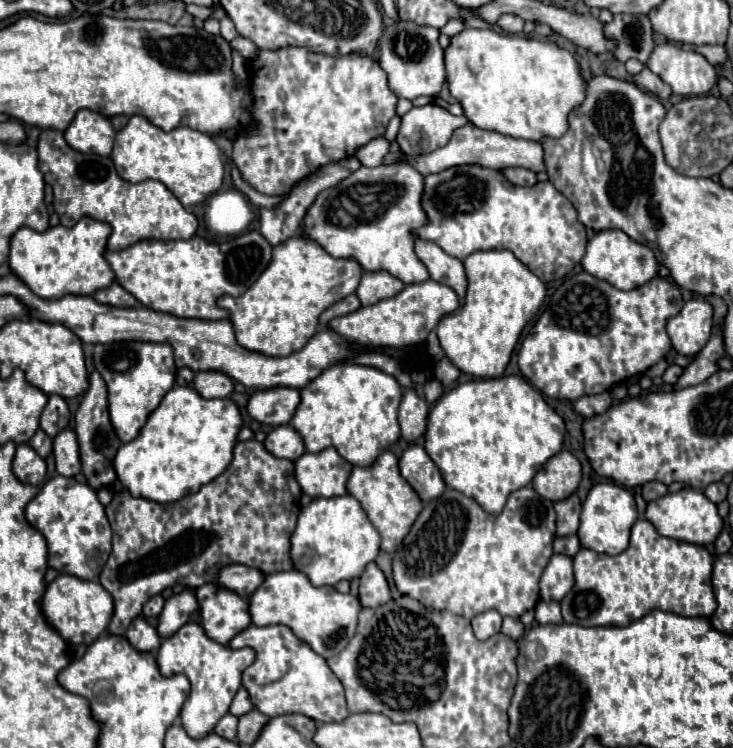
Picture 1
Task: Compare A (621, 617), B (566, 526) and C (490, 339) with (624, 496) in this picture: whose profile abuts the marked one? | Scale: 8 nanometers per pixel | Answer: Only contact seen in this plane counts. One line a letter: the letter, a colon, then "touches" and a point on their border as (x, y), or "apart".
A: touches (618, 553)
B: touches (579, 518)
C: apart

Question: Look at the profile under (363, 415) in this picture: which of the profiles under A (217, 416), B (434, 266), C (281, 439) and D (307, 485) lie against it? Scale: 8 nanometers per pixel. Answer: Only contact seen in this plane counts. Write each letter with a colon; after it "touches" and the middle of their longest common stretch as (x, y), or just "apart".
A: apart
B: apart
C: touches (300, 434)
D: touches (337, 453)

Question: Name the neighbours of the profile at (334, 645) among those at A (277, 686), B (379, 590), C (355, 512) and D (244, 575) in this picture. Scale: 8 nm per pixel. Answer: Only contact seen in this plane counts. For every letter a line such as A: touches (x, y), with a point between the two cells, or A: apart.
A: touches (294, 634)
B: touches (359, 599)
C: touches (311, 581)
D: touches (258, 587)

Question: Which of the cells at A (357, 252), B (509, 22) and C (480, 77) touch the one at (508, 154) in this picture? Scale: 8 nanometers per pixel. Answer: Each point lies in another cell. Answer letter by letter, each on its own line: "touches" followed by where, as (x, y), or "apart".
A: touches (415, 168)
B: apart
C: touches (502, 133)

